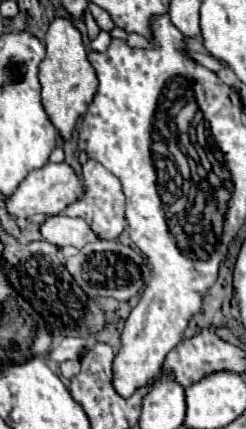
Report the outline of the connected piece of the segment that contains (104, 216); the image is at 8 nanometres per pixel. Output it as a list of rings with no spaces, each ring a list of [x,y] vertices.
[[[89,159],[85,165],[83,165],[83,173],[81,173],[83,181],[85,181],[85,195],[73,203],[71,207],[65,209],[65,215],[69,217],[81,217],[85,219],[93,231],[97,231],[97,235],[101,239],[117,239],[117,235],[125,229],[125,195],[121,191],[121,183],[117,181],[117,177],[107,171],[101,163]]]

